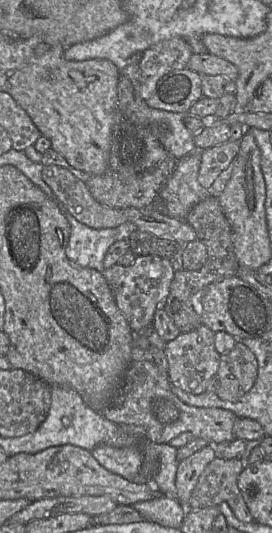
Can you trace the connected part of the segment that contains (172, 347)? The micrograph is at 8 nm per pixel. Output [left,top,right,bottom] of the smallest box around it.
[164,324,221,395]

